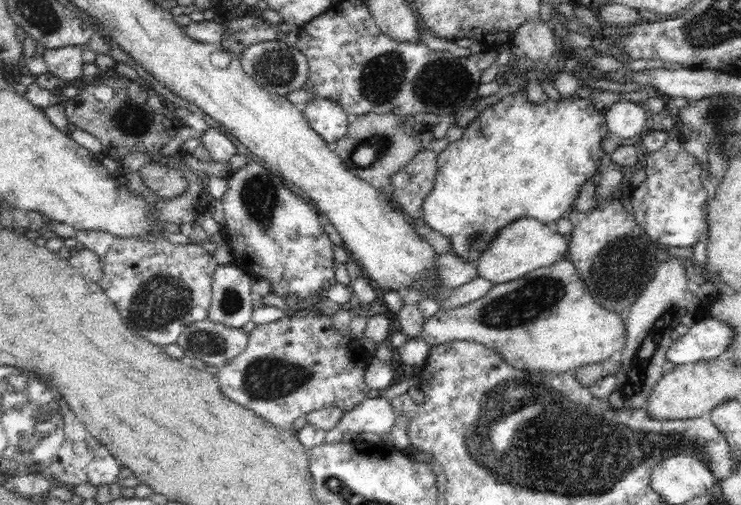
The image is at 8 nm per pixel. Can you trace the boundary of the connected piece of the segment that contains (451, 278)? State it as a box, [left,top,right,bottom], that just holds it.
[437,253,477,288]

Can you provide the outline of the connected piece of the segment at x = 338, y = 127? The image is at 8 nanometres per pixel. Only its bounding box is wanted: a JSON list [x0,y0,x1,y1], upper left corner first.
[301,97,349,146]

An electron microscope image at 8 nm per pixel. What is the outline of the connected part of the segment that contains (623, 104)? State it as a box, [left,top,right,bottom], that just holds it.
[605,100,650,140]

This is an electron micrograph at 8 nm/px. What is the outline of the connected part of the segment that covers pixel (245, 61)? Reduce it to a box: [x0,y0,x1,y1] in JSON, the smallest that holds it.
[239,38,309,96]

